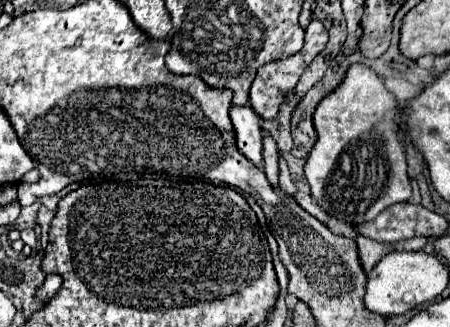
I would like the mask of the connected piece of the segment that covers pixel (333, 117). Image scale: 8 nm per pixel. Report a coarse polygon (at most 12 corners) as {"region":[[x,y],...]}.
{"region":[[352,64],[314,112],[314,202],[360,226],[412,194],[400,108]]}

